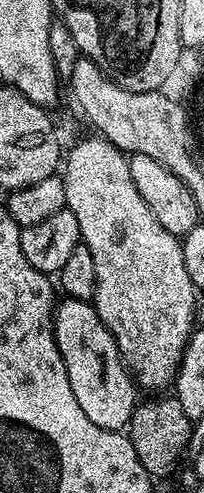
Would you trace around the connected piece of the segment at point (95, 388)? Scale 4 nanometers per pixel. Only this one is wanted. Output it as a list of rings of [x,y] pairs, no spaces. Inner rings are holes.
[[[64,297],[56,305],[53,321],[57,352],[61,352],[61,360],[65,360],[69,385],[73,387],[73,396],[77,396],[77,404],[81,404],[85,416],[89,416],[89,420],[93,420],[97,428],[122,431],[130,427],[137,405],[137,383],[123,363],[117,340],[113,340],[109,328],[101,324],[101,316],[97,316],[94,305]]]

